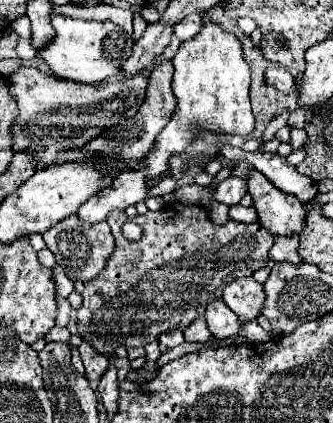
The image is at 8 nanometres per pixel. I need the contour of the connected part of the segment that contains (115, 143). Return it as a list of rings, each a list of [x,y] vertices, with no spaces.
[[[171,59],[155,61],[153,67],[151,67],[151,79],[149,79],[149,87],[147,87],[147,101],[141,105],[135,119],[133,121],[121,121],[121,123],[117,123],[117,127],[115,125],[109,127],[107,131],[103,131],[103,135],[99,135],[95,141],[91,141],[91,145],[87,145],[87,149],[71,149],[71,151],[59,153],[59,161],[81,161],[91,151],[119,153],[119,157],[125,157],[125,161],[143,159],[149,153],[155,137],[169,123],[169,119],[171,119],[171,115],[175,111],[177,101],[175,101],[175,95],[171,91],[171,79],[173,79]]]

